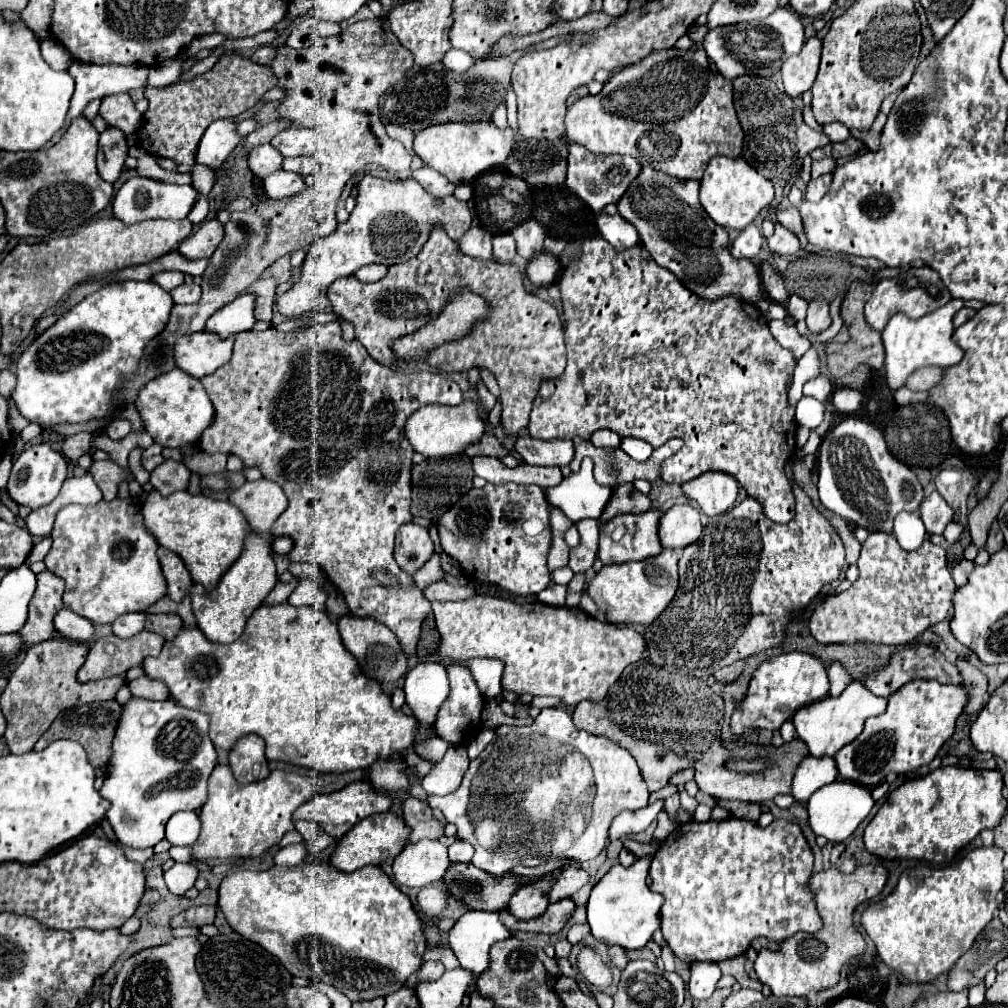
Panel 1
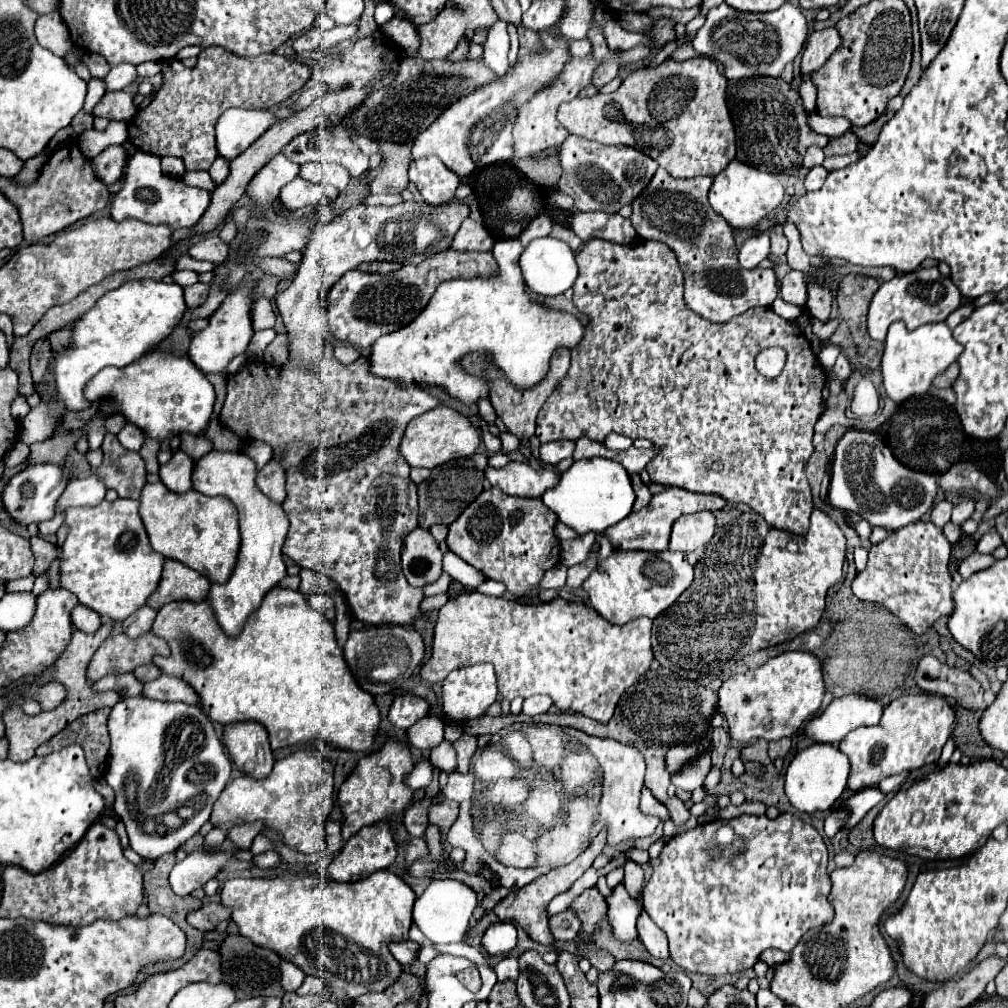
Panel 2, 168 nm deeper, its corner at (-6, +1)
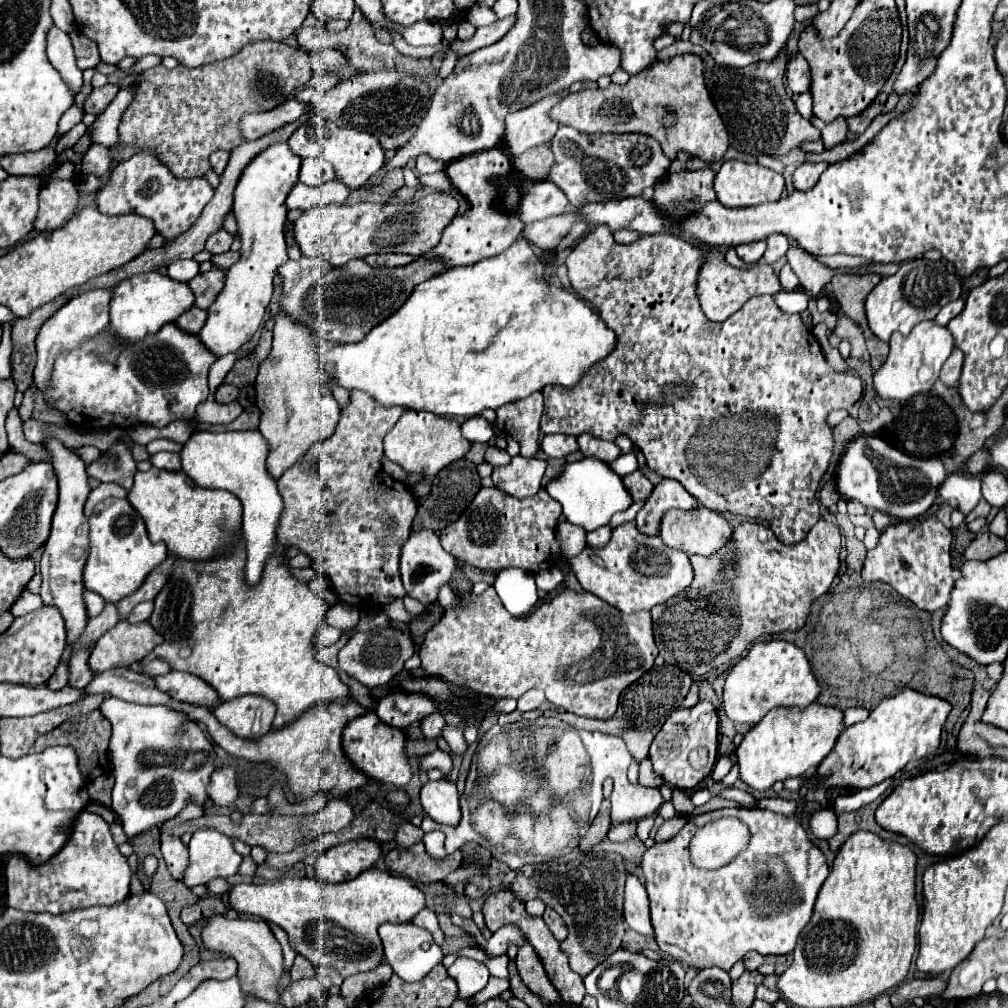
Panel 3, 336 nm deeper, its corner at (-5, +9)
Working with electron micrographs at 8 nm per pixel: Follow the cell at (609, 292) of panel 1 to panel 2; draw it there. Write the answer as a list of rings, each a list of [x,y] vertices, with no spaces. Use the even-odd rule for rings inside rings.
[[[590,239],[578,251],[576,263],[578,263],[578,279],[574,281],[574,287],[572,287],[574,305],[580,313],[584,313],[588,317],[586,335],[580,341],[580,345],[572,351],[572,363],[570,363],[568,375],[558,383],[558,387],[546,399],[544,407],[538,413],[538,427],[536,427],[538,441],[550,443],[550,441],[558,441],[558,439],[574,441],[578,437],[590,437],[590,439],[602,443],[606,439],[606,435],[612,431],[626,435],[630,439],[638,439],[638,437],[650,439],[654,443],[654,447],[658,449],[658,455],[652,457],[652,461],[646,467],[652,481],[670,485],[670,487],[680,487],[680,489],[692,491],[692,493],[714,493],[714,495],[722,497],[728,505],[742,503],[742,505],[750,507],[752,511],[760,513],[768,521],[768,525],[774,529],[782,529],[782,531],[794,533],[794,535],[808,533],[810,513],[814,511],[814,503],[812,503],[810,483],[806,479],[806,463],[808,463],[810,455],[814,453],[814,443],[812,443],[814,425],[826,413],[826,403],[824,403],[822,391],[828,385],[828,379],[826,379],[826,373],[824,373],[816,353],[810,347],[810,341],[804,337],[802,329],[796,323],[778,317],[772,309],[750,309],[750,313],[742,313],[726,325],[718,325],[718,323],[702,319],[684,303],[682,269],[678,265],[678,259],[674,257],[674,251],[670,247],[666,247],[662,241],[644,241],[644,243],[636,241],[636,243],[628,243],[628,245],[618,245],[618,243],[604,241],[604,239]],[[766,347],[782,347],[786,351],[786,371],[782,375],[778,375],[776,379],[762,377],[754,367],[756,355]]]

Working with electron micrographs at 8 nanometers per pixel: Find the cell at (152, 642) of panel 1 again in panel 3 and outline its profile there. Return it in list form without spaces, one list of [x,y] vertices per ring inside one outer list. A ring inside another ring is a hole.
[[[119,621],[111,627],[93,647],[89,655],[89,667],[93,673],[103,673],[121,665],[131,665],[149,655],[163,637],[145,621],[141,625],[129,625]]]

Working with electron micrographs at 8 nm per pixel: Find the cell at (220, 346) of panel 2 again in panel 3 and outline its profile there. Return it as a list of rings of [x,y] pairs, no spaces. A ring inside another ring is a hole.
[[[277,143],[265,153],[257,155],[241,175],[241,181],[235,189],[233,213],[239,225],[241,239],[241,259],[227,269],[225,287],[207,309],[209,317],[203,329],[199,331],[201,343],[217,357],[237,351],[245,345],[261,325],[265,309],[273,295],[273,277],[277,267],[287,261],[287,245],[283,235],[283,223],[287,217],[285,199],[293,185],[299,181],[301,159],[291,153],[287,143]]]

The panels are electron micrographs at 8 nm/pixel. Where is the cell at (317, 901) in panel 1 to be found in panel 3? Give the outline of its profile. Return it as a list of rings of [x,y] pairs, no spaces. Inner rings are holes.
[[[377,867],[367,869],[359,877],[345,883],[327,883],[317,877],[281,877],[271,883],[239,883],[229,891],[229,905],[237,913],[259,917],[267,923],[279,925],[287,935],[295,953],[309,959],[315,967],[325,965],[333,967],[341,977],[349,977],[355,973],[371,971],[383,963],[383,943],[377,935],[379,925],[383,923],[409,923],[423,907],[425,897],[421,889],[405,877],[393,877],[389,871],[381,871]]]

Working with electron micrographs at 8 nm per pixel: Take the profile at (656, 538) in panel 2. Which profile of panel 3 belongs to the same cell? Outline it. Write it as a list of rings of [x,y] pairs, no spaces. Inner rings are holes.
[[[663,479],[639,509],[635,525],[643,535],[659,535],[659,525],[669,509],[699,509],[703,507],[679,481]]]

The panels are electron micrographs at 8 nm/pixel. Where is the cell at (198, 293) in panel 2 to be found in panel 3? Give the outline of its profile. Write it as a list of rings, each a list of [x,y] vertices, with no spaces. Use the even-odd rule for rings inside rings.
[[[211,269],[207,273],[199,273],[189,281],[189,287],[195,295],[195,305],[199,309],[209,309],[209,305],[215,301],[217,293],[223,289],[225,273],[221,269]]]

